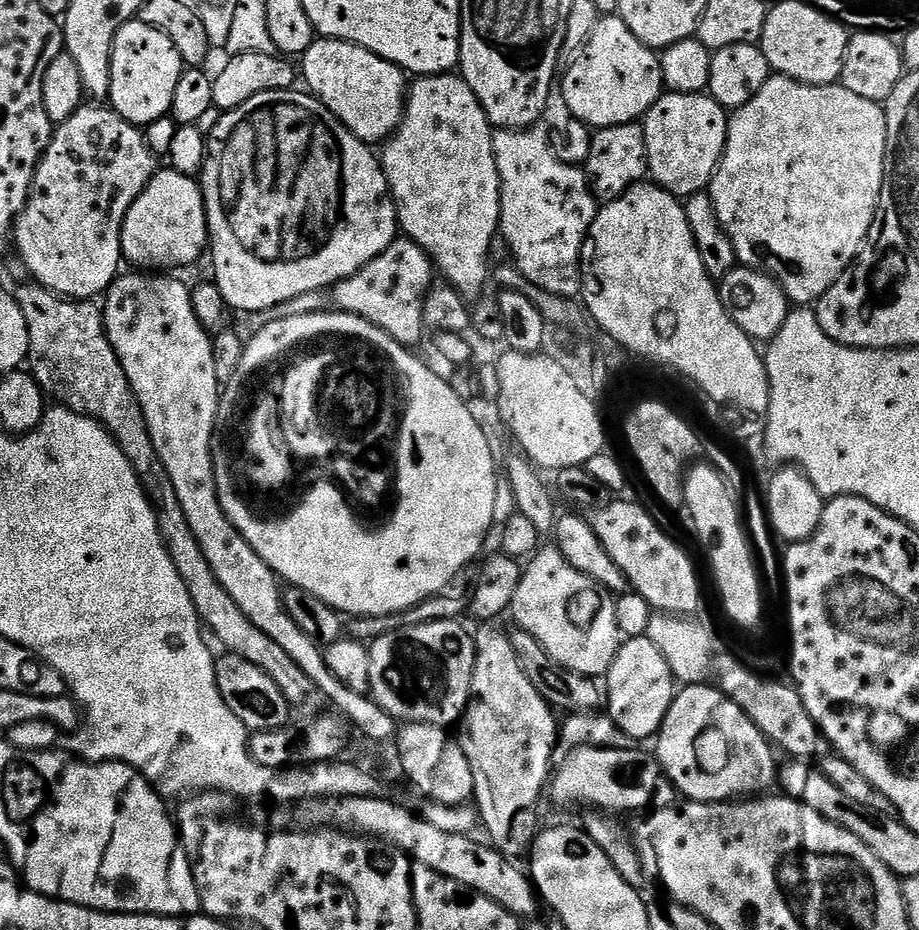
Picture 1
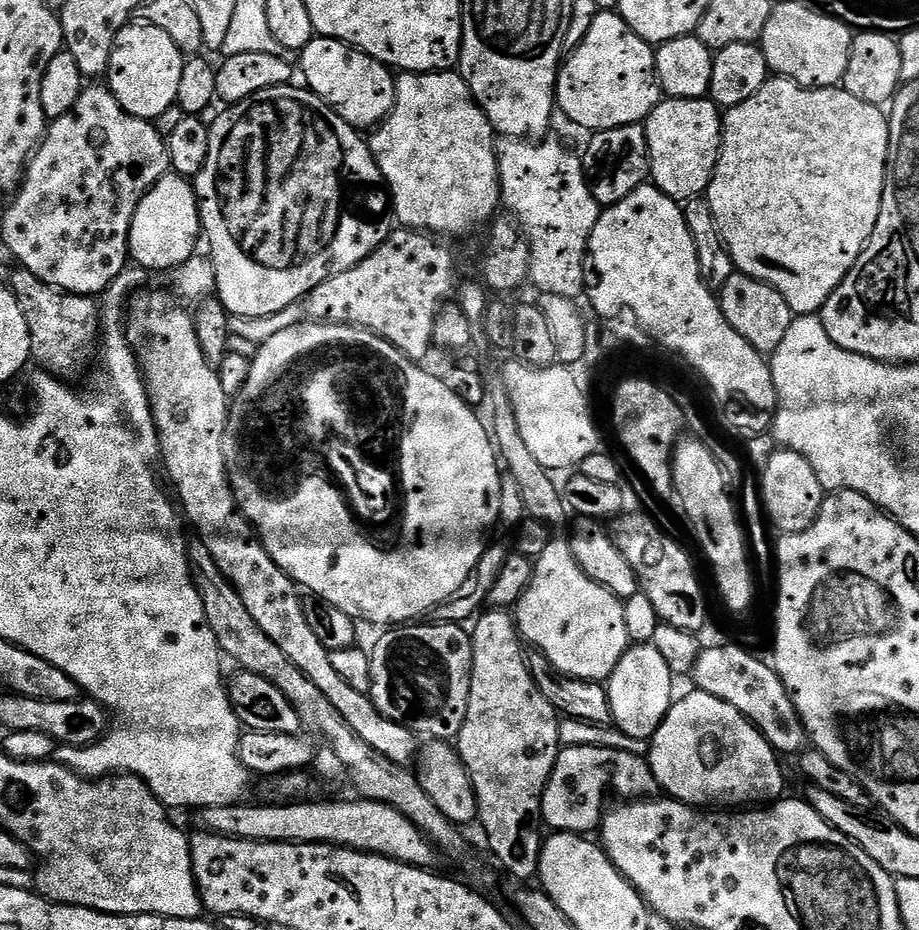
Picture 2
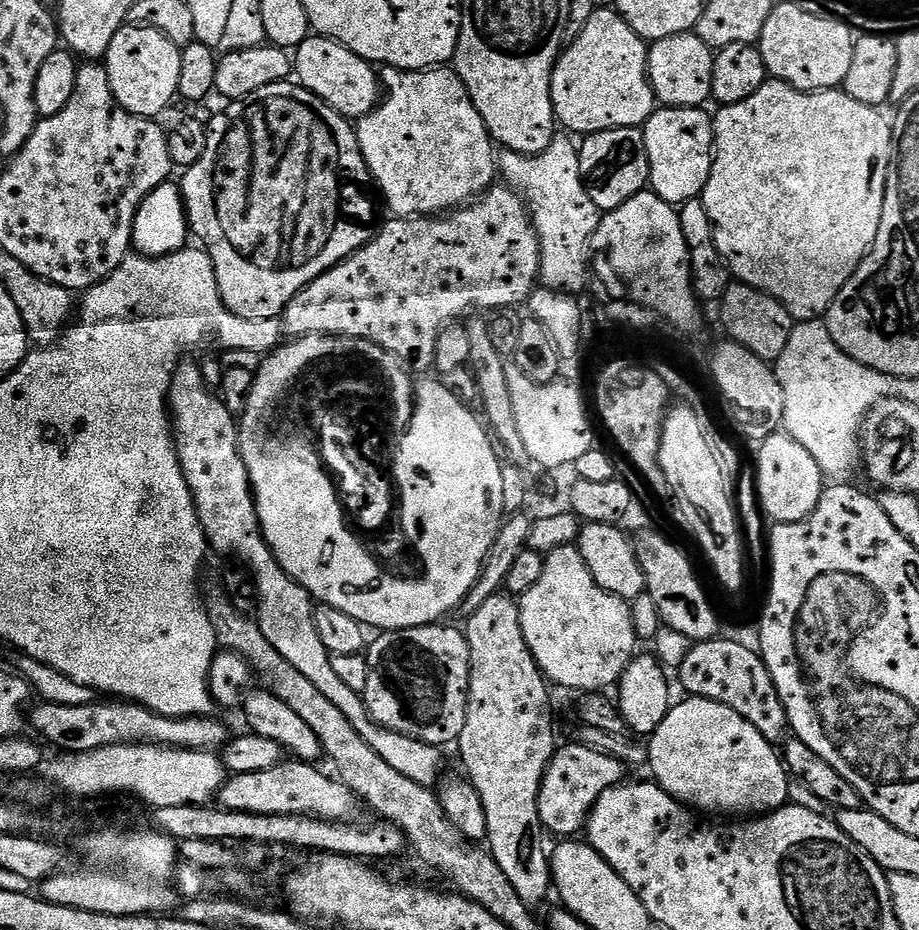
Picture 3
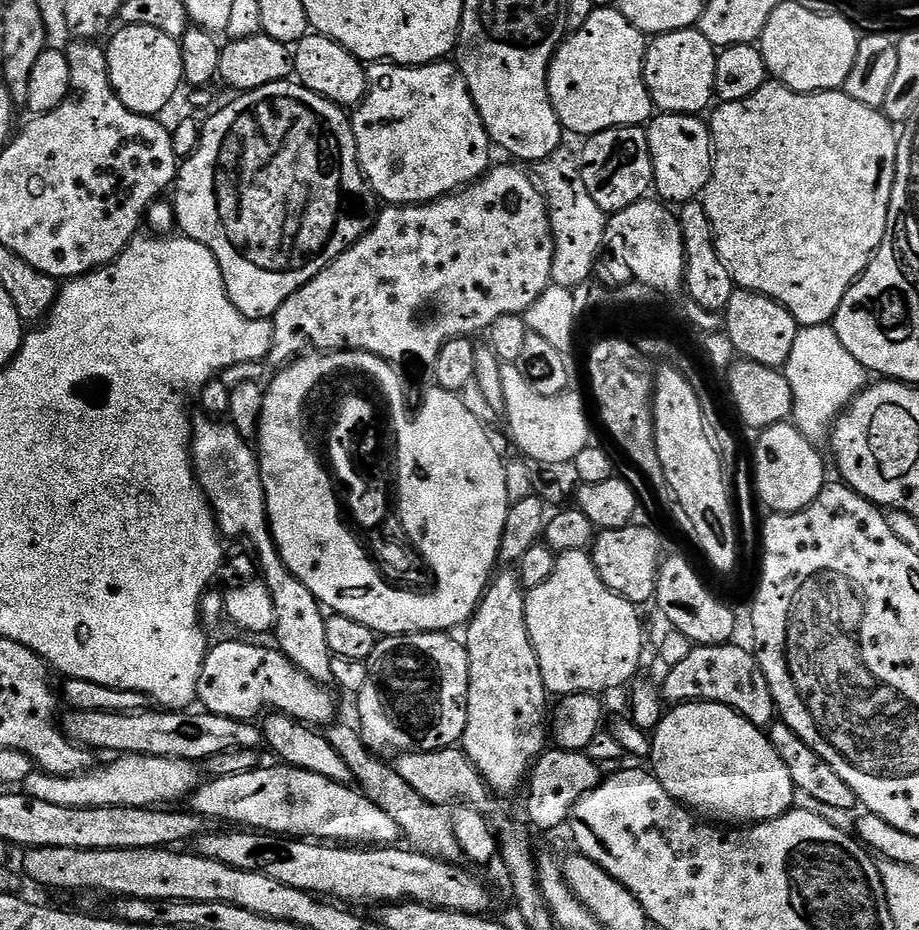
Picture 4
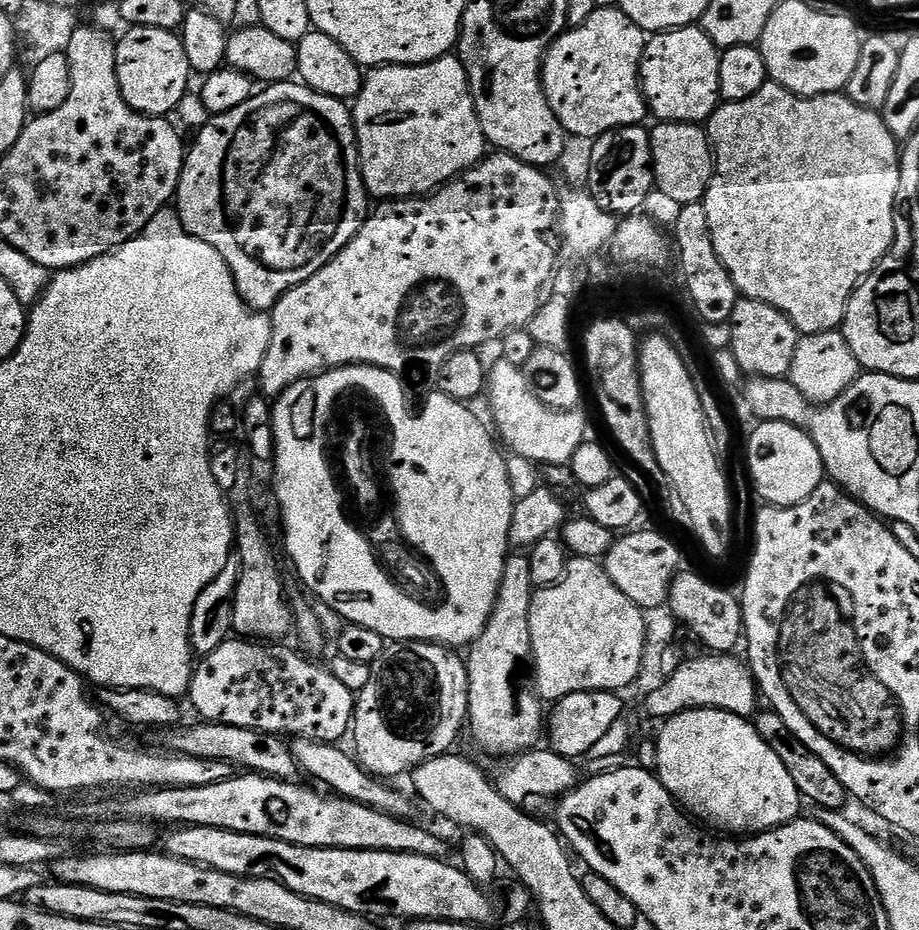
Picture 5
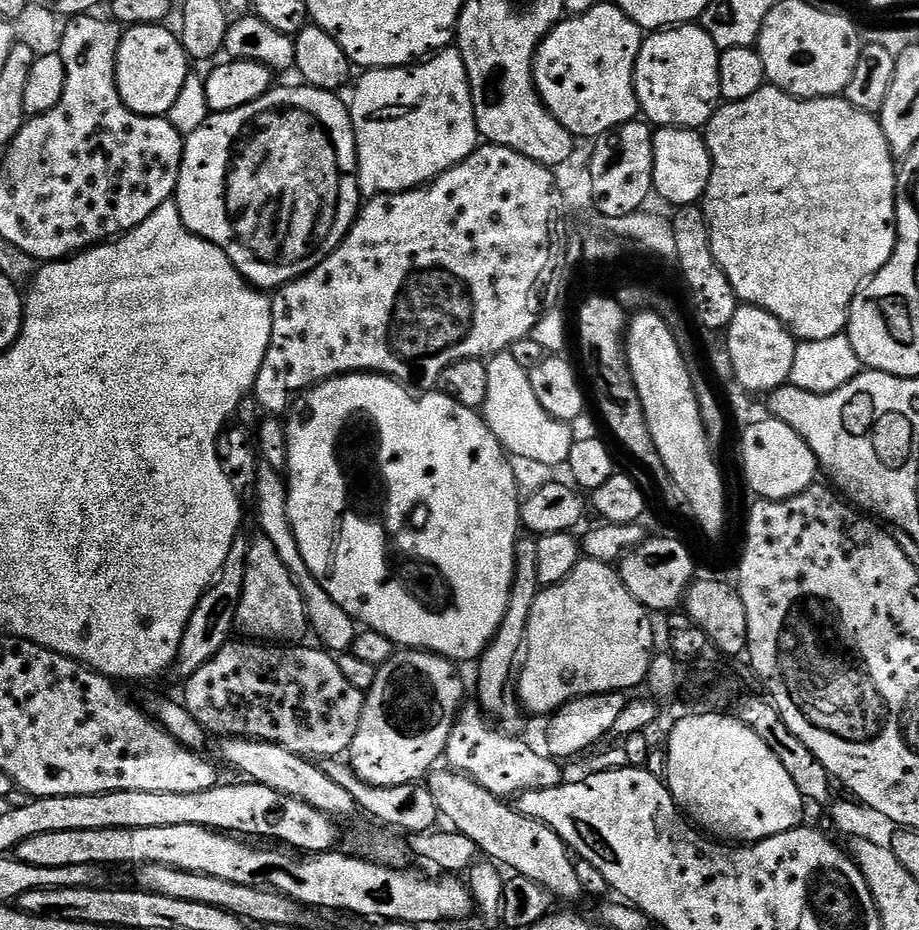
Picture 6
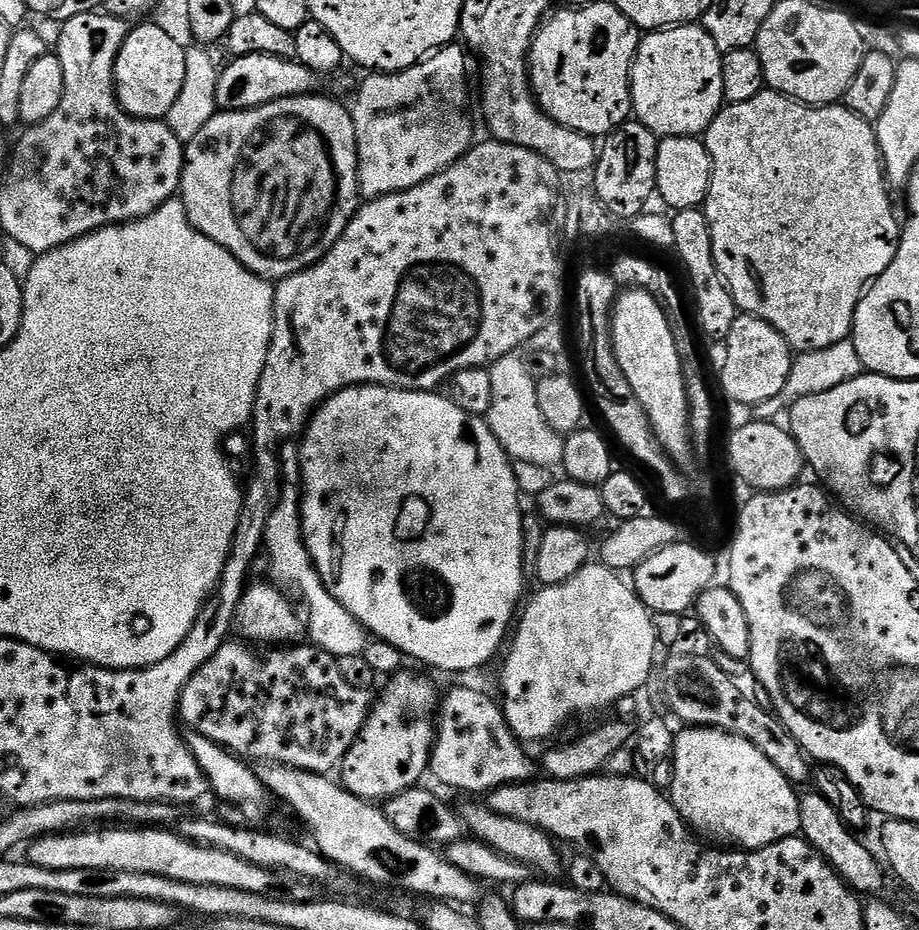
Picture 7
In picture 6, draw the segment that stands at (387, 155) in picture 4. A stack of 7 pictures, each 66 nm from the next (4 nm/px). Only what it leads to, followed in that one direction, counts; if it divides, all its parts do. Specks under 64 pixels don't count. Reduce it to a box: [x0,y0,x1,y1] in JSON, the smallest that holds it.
[350,46,482,198]

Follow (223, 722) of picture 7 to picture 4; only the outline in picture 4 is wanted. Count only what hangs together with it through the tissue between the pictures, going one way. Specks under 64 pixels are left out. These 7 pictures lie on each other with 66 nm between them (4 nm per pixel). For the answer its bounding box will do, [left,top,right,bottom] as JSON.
[196,640,337,726]

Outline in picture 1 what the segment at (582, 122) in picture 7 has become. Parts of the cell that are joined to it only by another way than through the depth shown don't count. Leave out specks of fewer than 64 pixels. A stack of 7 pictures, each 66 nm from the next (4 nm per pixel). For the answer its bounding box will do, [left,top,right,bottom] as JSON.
[564,14,665,130]

